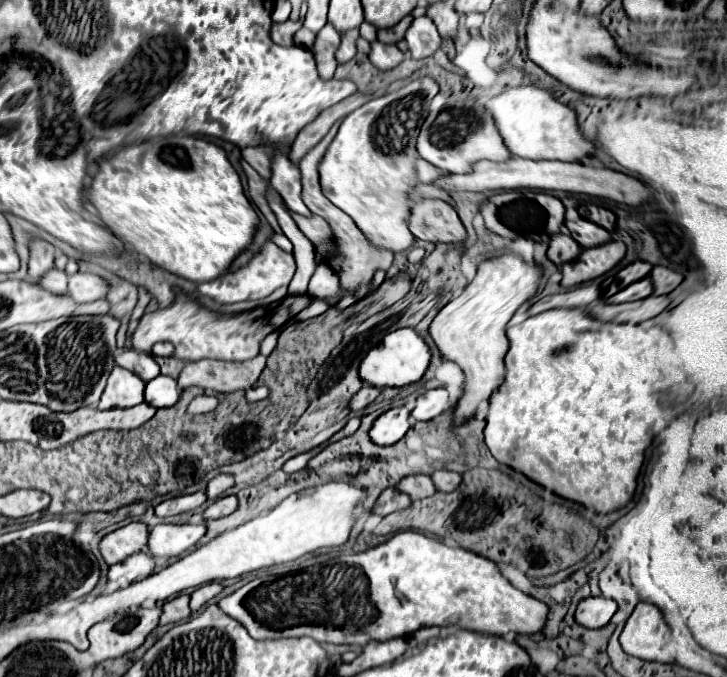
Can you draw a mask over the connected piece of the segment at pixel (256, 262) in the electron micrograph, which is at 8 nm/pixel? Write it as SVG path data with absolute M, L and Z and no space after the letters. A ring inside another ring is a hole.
M264 242L262 250L248 264L244 264L236 272L222 274L222 278L198 284L198 292L220 304L232 304L232 302L240 302L240 300L262 300L262 298L270 296L276 288L290 284L294 272L296 272L294 256L284 252L282 248L276 248L272 242Z

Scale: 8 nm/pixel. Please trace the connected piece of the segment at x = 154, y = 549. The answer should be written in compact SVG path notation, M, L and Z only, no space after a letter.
M158 524L150 532L146 552L154 558L168 560L196 546L204 534L206 524Z

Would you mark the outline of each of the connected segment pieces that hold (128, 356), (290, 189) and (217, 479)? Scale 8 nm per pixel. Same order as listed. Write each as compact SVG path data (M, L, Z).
M124 348L124 350L116 352L114 358L116 358L118 366L122 366L126 370L132 370L144 382L150 382L152 378L156 378L160 374L160 366L156 364L156 360L150 354L136 352L132 348Z
M278 166L278 170L272 170L272 188L278 190L285 206L303 216L310 216L311 212L302 202L302 184L300 184L300 170L292 166Z
M218 474L208 482L206 494L208 500L216 500L218 496L222 496L226 490L230 490L234 486L234 476L232 474Z

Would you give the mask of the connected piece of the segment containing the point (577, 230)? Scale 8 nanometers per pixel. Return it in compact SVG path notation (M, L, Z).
M566 218L566 228L570 230L572 238L582 246L582 248L592 248L592 246L602 246L604 242L610 242L610 232L604 230L602 226L584 220L584 218Z

